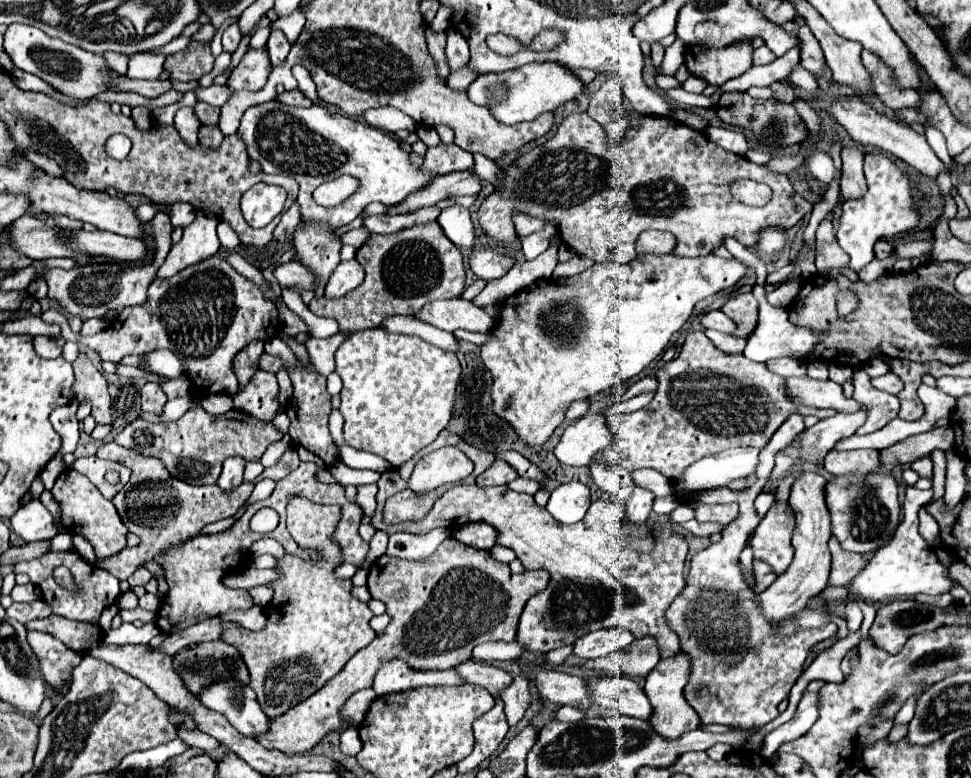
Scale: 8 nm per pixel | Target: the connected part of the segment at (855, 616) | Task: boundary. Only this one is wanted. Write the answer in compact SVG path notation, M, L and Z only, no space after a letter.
M851 601L851 605L845 605L845 619L847 619L849 635L859 631L861 621L863 621L863 613L861 613L861 609L859 609L859 605L855 601Z

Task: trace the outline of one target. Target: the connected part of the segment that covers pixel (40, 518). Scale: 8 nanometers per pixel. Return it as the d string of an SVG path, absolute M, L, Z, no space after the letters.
M41 501L23 503L17 513L11 517L13 531L29 541L41 541L41 539L53 539L57 535L57 527L53 525L51 513L43 507Z

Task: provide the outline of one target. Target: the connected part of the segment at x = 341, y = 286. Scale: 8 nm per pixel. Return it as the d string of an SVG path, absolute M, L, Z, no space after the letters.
M351 259L341 261L325 285L325 297L343 297L363 281L363 267Z

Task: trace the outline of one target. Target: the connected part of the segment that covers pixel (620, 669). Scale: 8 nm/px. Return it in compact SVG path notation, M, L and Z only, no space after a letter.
M645 637L639 641L633 641L631 645L627 645L627 649L619 649L595 661L585 661L581 663L581 667L603 671L609 677L615 677L615 675L621 675L621 677L643 675L645 677L657 663L659 663L657 643L655 639Z

